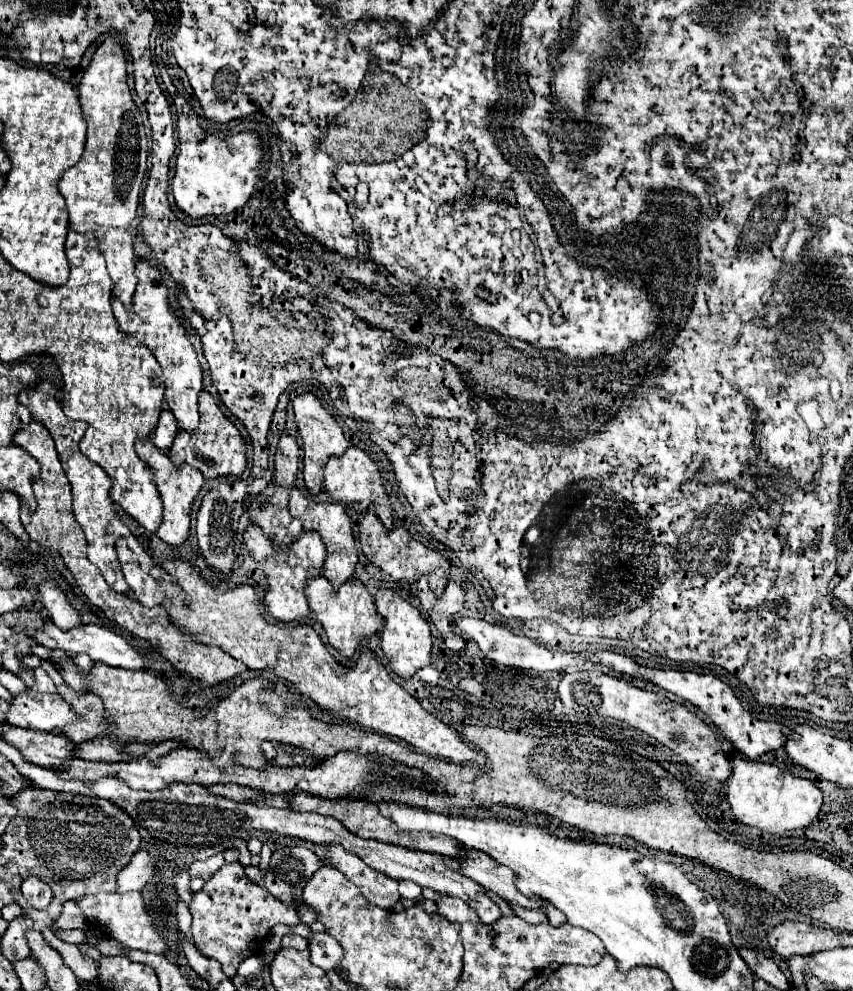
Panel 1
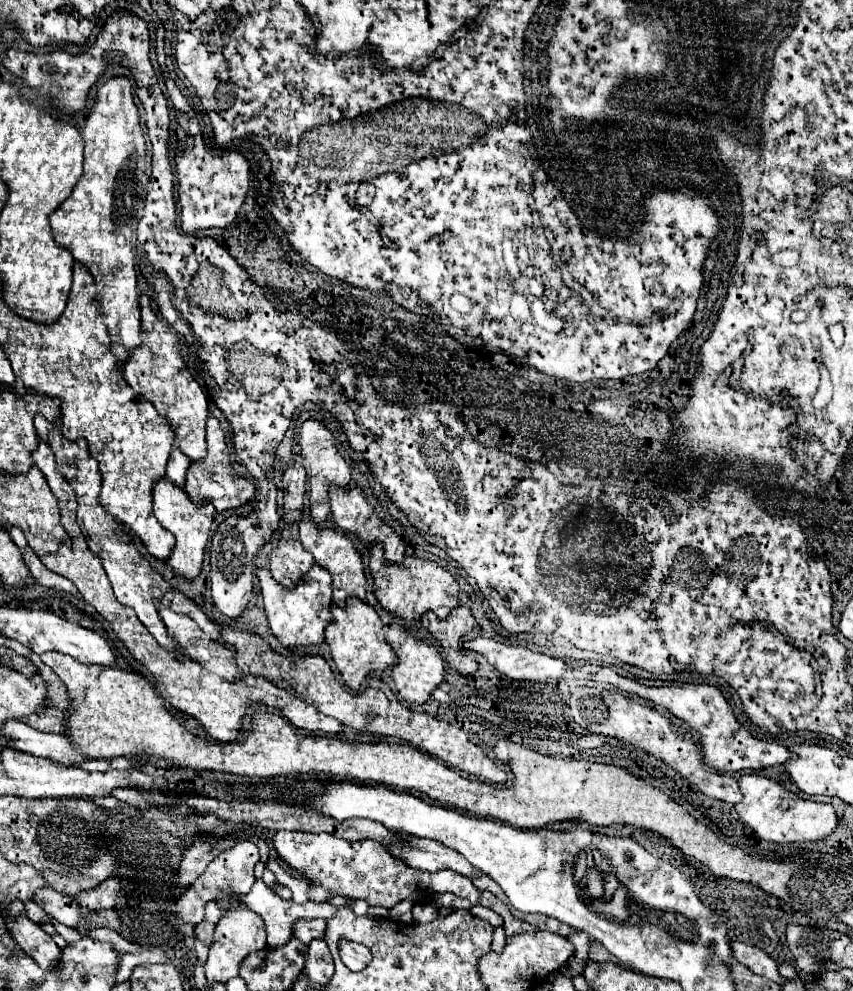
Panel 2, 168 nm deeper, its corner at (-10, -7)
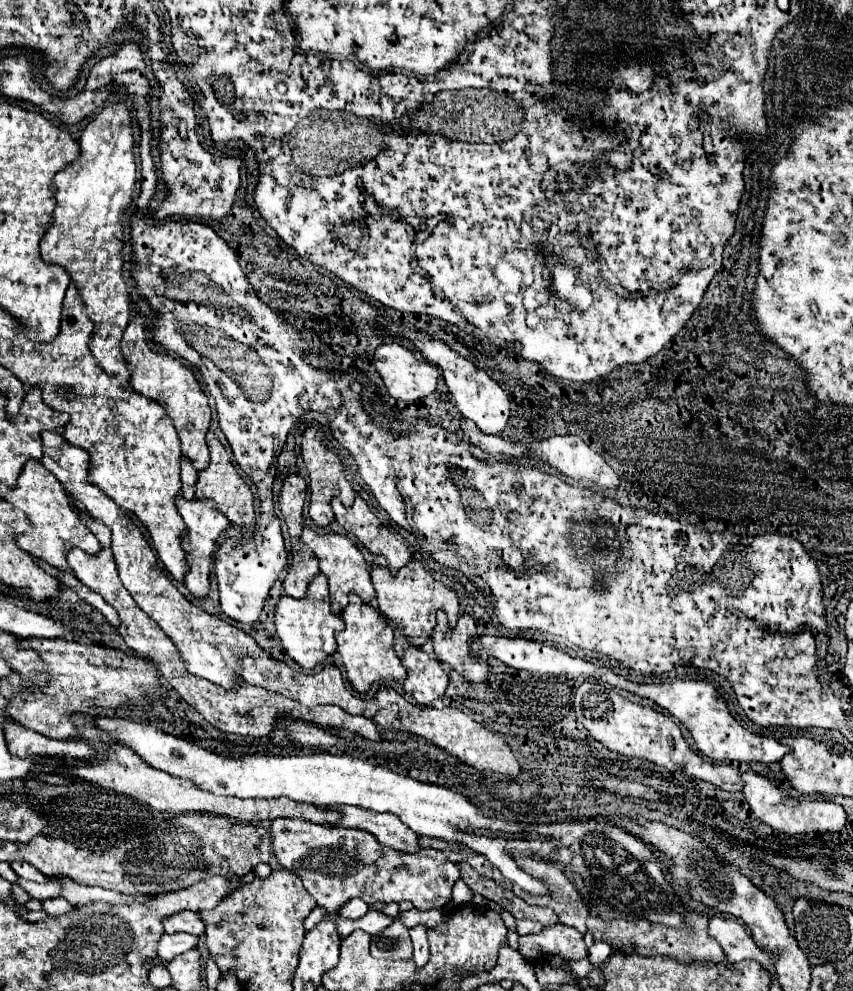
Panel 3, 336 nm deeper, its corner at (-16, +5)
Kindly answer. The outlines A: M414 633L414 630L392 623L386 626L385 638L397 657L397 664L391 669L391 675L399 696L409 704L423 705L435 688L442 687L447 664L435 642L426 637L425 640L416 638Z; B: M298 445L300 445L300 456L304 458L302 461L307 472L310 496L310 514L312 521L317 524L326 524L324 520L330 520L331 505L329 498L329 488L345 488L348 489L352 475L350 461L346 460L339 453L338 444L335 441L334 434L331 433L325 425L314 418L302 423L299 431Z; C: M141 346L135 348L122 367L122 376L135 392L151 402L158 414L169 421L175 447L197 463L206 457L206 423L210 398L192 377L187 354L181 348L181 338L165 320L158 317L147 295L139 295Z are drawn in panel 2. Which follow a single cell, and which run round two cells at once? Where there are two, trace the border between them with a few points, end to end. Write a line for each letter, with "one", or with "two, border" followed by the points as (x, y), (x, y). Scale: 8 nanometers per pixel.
A: one
B: one
C: one

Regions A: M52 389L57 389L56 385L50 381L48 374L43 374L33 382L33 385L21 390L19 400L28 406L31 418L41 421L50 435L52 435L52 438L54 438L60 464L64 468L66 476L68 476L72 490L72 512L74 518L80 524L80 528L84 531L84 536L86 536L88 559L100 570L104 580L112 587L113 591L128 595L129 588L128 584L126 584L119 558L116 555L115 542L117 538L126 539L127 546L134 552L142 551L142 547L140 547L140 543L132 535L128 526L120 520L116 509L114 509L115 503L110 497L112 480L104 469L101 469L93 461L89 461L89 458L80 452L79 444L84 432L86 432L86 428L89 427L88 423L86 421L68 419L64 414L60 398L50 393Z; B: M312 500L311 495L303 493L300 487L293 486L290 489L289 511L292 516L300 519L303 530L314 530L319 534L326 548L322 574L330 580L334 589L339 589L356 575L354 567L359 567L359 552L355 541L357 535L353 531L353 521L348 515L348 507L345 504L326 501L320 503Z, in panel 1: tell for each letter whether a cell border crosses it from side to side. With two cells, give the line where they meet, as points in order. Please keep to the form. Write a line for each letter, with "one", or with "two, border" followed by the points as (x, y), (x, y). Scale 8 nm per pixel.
A: one
B: one

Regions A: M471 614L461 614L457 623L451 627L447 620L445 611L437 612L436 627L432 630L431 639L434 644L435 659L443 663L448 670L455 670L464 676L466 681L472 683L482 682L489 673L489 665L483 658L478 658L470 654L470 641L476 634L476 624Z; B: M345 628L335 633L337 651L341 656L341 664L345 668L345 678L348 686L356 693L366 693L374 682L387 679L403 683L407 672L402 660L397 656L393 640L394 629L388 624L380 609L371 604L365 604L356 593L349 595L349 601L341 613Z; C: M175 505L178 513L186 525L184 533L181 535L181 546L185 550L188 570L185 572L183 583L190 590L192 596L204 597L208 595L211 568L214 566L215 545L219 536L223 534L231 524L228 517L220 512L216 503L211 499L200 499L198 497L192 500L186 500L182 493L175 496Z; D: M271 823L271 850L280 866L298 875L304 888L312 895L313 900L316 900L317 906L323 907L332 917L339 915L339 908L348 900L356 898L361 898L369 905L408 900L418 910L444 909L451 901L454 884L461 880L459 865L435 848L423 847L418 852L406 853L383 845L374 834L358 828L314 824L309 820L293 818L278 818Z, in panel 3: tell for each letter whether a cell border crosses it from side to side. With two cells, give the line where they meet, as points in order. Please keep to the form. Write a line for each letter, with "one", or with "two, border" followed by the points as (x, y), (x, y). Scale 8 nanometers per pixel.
A: one
B: one
C: one
D: one

